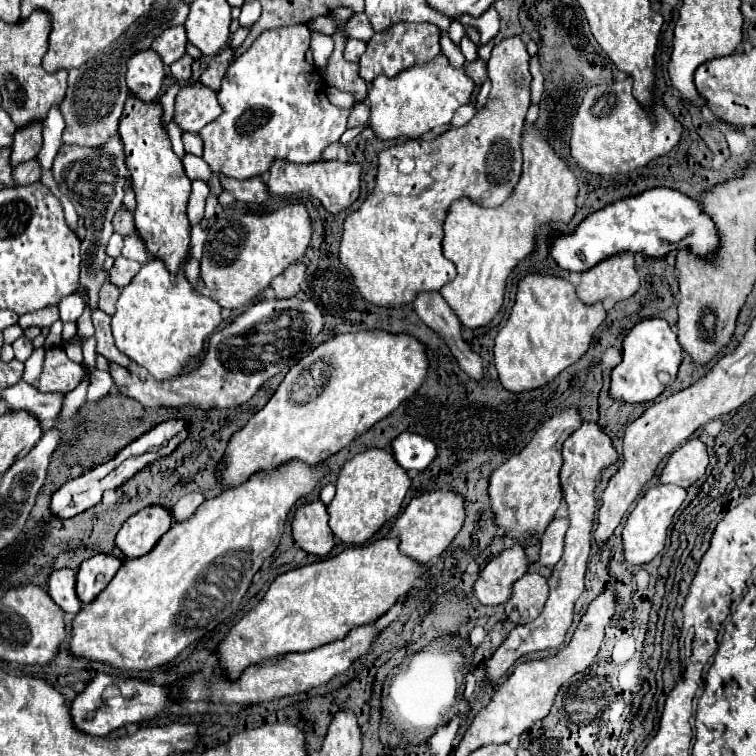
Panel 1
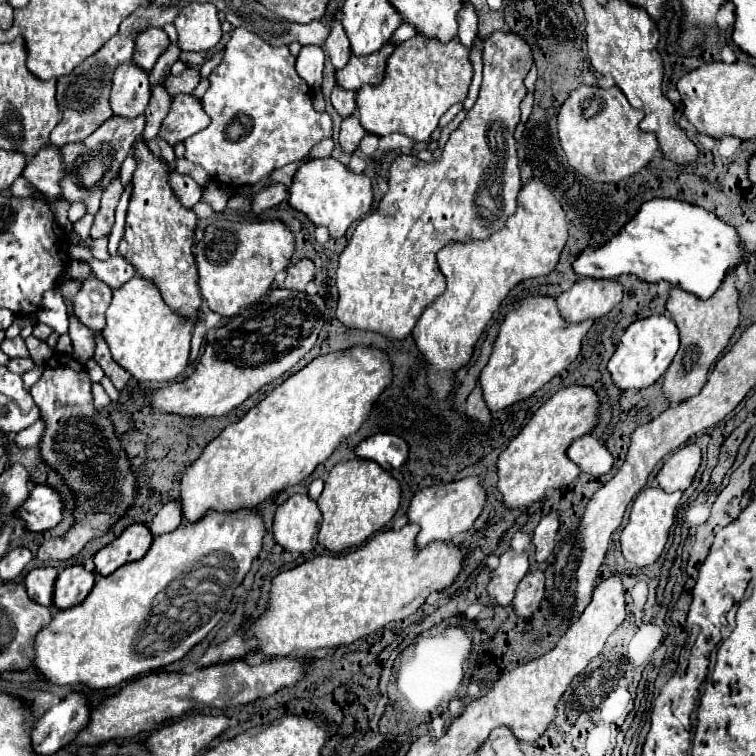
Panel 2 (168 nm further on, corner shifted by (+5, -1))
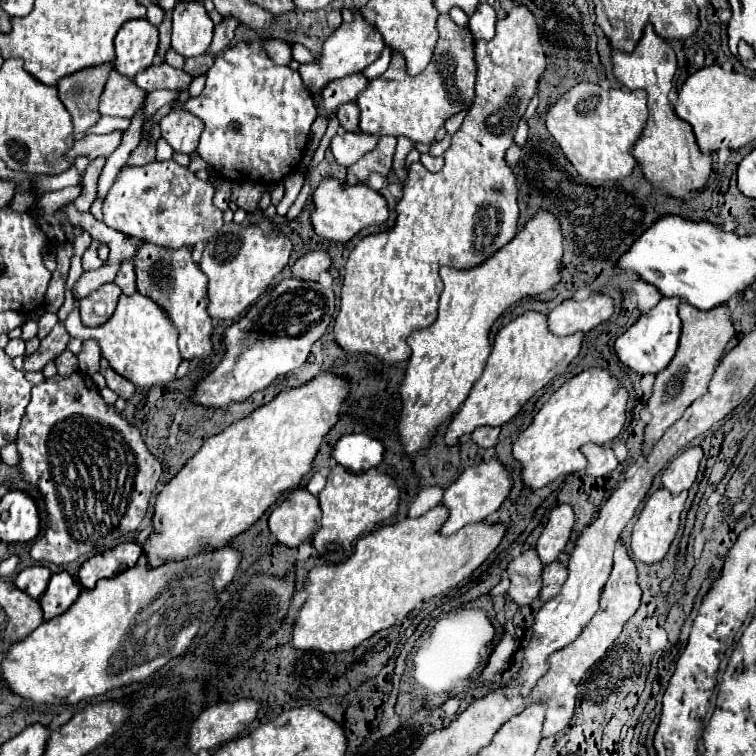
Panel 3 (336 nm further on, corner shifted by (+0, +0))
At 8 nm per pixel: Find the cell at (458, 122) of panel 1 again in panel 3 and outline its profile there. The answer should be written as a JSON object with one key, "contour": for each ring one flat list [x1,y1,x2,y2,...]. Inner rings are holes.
{"contour":[[380,137,376,149,372,149,352,167,348,167,348,173,354,173,360,183,364,183,372,171,378,171,380,175,388,175,392,171,394,153,396,153,396,137]]}

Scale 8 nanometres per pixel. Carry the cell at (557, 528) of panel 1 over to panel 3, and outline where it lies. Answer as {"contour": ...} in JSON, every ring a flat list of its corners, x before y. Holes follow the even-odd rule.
{"contour":[[562,503,552,509,550,519,536,543,536,551,544,565,558,559,558,553,564,549,564,545,570,537,572,525,574,525,574,511,570,505]]}

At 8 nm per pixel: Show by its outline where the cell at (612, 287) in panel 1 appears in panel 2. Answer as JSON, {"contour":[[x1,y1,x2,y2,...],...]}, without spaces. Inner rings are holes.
{"contour":[[583,278,571,286,571,290,557,296,559,314,567,322,595,320,613,310,621,302,623,286,615,280,591,280]]}

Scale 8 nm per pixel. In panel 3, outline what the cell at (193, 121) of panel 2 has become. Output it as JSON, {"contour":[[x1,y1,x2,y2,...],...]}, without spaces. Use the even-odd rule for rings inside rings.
{"contour":[[174,109,160,121,160,129,162,137,174,151,192,153,198,147,200,135,204,131,204,121,186,109]]}

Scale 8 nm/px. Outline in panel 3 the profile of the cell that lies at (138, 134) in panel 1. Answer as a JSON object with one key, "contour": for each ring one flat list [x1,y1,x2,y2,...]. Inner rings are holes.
{"contour":[[142,241,138,245,138,251,134,255,134,267,136,267,136,283,138,291,152,297,154,301,160,301,164,309,168,309,168,315,172,317,174,325,178,327,178,347,184,359,200,359,208,361,212,355,212,319,206,311,208,299,206,299,206,283,208,277,204,277,198,263,192,259,190,247,180,249,164,249,154,243]]}

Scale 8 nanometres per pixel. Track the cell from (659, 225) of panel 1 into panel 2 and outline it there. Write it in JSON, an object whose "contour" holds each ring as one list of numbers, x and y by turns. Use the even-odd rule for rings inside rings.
{"contour":[[655,198,645,202,637,212,637,216,631,218,627,226,623,226,623,230,611,242,607,242,601,248,583,250,583,254,575,260,575,272,579,276,589,276,589,278,617,278,621,274,633,274,635,278,645,282,665,280,671,286,677,286,685,292,695,294,701,300,707,300,717,292,725,274,743,262,745,262,745,248,733,226,725,224,715,214,699,206,671,198]]}

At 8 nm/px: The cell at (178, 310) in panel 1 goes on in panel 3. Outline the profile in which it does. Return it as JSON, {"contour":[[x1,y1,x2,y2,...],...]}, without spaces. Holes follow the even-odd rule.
{"contour":[[138,291,128,297,120,295,114,315,96,329,84,327,78,307,68,315,64,327,70,337,78,337,82,341,96,339,112,369,130,379,136,387,152,387,174,381,176,369,182,363,182,355,178,351,178,329,154,299,140,295]]}

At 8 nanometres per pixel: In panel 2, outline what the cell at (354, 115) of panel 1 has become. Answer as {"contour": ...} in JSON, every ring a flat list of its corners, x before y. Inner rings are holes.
{"contour":[[357,116,345,118,345,120,341,122,341,132,339,132,339,146,341,146,341,150,347,152,347,154,353,154,365,134,367,134,367,132,365,132,363,126,359,124,359,118,357,118]]}

